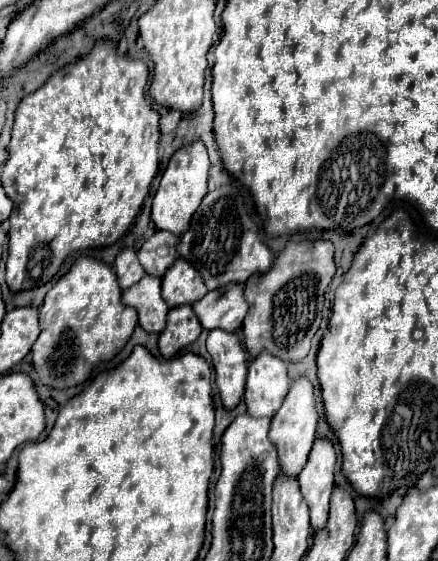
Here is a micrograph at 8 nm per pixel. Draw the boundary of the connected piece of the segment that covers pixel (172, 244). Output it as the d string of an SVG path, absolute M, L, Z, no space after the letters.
M155 231L139 249L139 261L149 275L163 277L167 267L177 259L179 237L169 231Z

